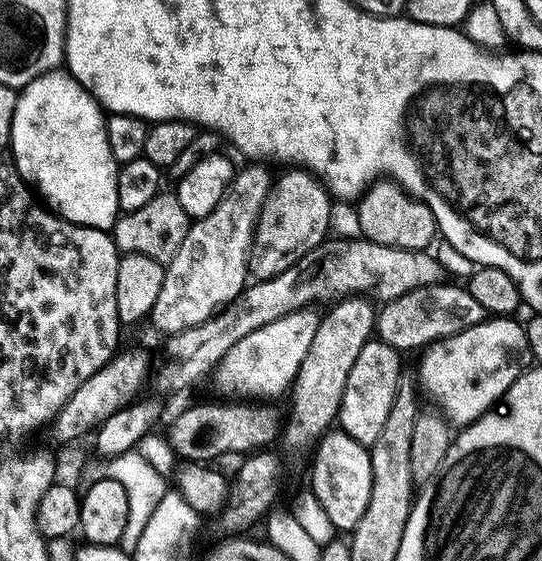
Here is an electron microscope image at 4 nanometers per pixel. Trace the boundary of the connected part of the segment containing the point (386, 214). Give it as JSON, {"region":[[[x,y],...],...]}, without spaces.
{"region":[[[377,181],[364,192],[359,200],[356,219],[360,222],[359,234],[371,243],[387,247],[401,247],[407,251],[431,248],[432,238],[437,238],[436,212],[433,208],[413,199],[395,181]]]}

